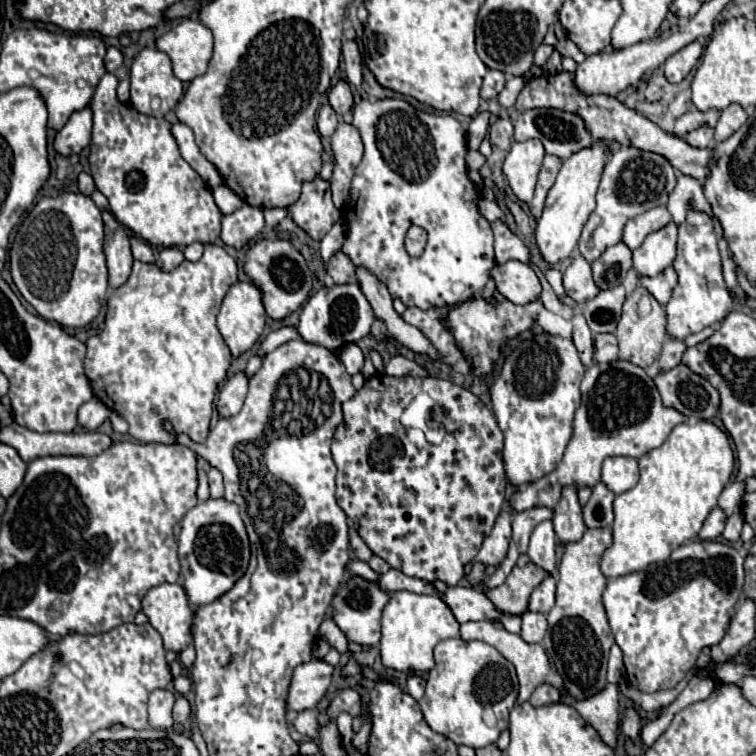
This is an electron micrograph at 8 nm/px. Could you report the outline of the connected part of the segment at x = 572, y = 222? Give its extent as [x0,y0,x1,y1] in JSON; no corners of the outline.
[535,141,609,265]

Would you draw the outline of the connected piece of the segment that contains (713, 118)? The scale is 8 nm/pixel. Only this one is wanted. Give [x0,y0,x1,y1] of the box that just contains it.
[675,109,721,137]

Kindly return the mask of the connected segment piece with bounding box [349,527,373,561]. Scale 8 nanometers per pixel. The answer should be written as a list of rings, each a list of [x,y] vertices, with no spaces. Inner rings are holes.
[[[351,527],[351,531],[349,531],[349,545],[351,545],[353,553],[357,555],[357,559],[361,559],[361,561],[369,561],[369,557],[373,555],[371,549],[365,545],[365,541],[357,535],[357,531],[355,531],[353,527]]]

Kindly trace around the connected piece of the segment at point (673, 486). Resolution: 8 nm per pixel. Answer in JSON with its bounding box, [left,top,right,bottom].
[601,421,735,579]

